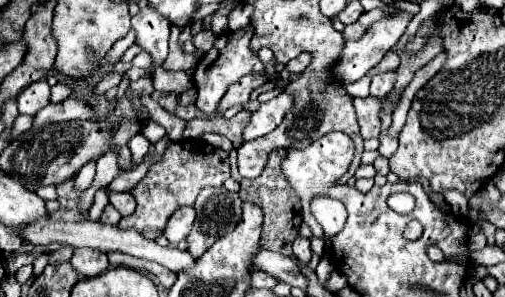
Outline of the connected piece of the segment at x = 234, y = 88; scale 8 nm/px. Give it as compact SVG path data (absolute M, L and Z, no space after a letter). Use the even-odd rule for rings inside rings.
M246 75L246 77L242 77L240 81L236 81L236 83L232 83L230 87L228 87L228 91L224 93L224 97L222 97L222 101L218 103L218 113L224 113L226 109L230 109L232 105L242 105L242 103L246 103L248 99L250 99L250 93L254 91L254 89L258 89L262 83L266 83L266 79L262 79L262 75Z

